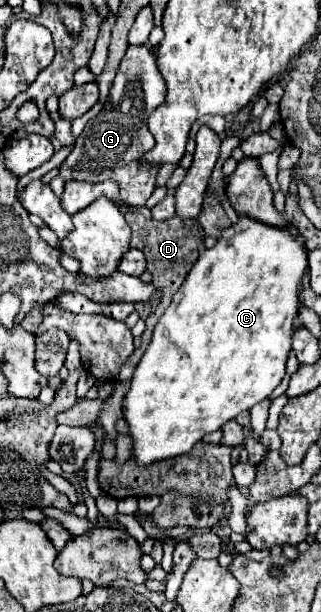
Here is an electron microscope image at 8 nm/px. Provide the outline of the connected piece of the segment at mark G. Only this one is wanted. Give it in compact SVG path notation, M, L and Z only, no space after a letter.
M149 45L129 47L123 55L115 75L111 93L103 111L91 117L75 143L71 155L61 163L59 177L63 181L119 181L121 197L127 205L143 207L155 189L155 175L159 167L141 165L141 157L155 145L147 129L147 117L165 101L165 81L157 69L155 55Z

